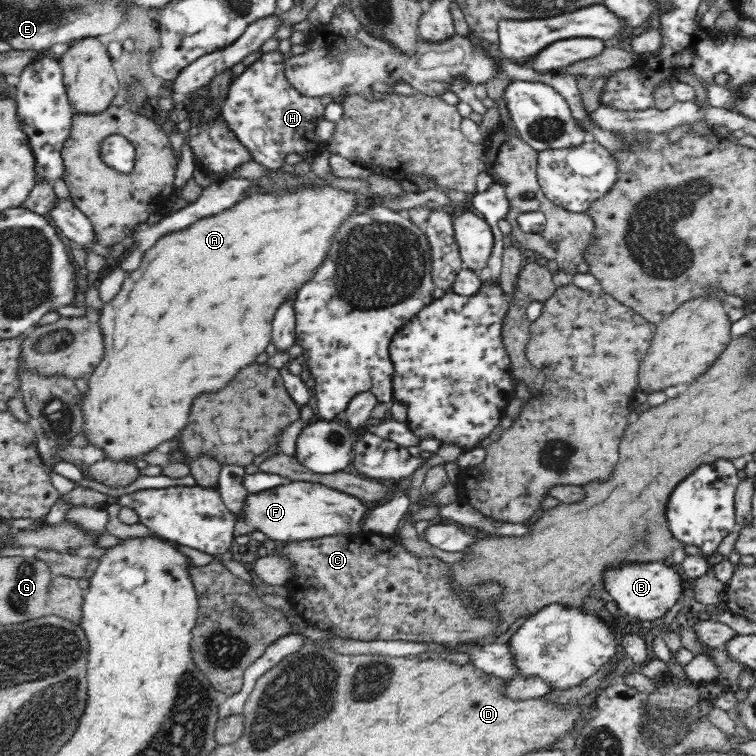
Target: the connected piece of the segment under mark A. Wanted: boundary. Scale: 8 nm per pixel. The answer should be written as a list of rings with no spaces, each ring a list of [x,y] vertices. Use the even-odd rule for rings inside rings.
[[[296,186],[283,194],[248,192],[240,202],[228,210],[198,219],[198,222],[194,222],[192,226],[184,228],[184,230],[164,234],[150,250],[146,250],[138,268],[126,275],[114,298],[104,303],[101,310],[99,325],[106,352],[104,352],[102,362],[94,368],[94,374],[88,378],[88,394],[81,398],[82,415],[85,420],[83,432],[89,444],[96,448],[102,448],[105,458],[108,460],[135,462],[142,454],[148,454],[151,450],[156,449],[158,444],[162,444],[166,440],[172,441],[175,435],[179,435],[186,428],[188,416],[190,416],[190,406],[196,396],[224,388],[238,374],[238,370],[242,370],[246,364],[252,364],[256,360],[256,356],[266,350],[266,346],[270,342],[270,324],[272,324],[278,304],[284,298],[288,298],[292,292],[296,294],[296,290],[314,274],[314,270],[322,264],[322,260],[330,248],[332,234],[338,230],[342,220],[346,220],[356,210],[358,193],[354,194],[344,190],[340,192],[340,190],[324,188],[324,186]]]

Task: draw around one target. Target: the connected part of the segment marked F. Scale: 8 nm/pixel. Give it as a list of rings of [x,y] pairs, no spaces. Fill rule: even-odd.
[[[289,481],[262,492],[249,493],[244,516],[236,517],[234,536],[248,535],[255,530],[264,532],[273,540],[298,542],[332,535],[362,534],[360,520],[370,505],[352,498],[344,492],[336,492],[320,483]]]

